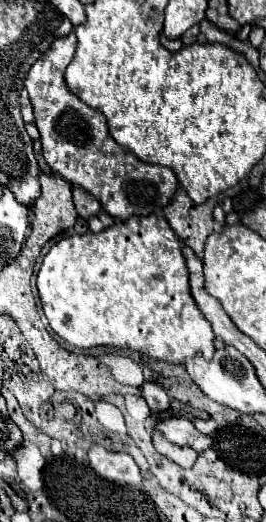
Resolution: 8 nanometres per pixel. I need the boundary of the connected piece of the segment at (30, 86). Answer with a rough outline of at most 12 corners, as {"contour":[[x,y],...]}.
{"contour":[[59,38],[25,88],[43,158],[119,220],[163,210],[179,180],[137,160],[65,84]]}

